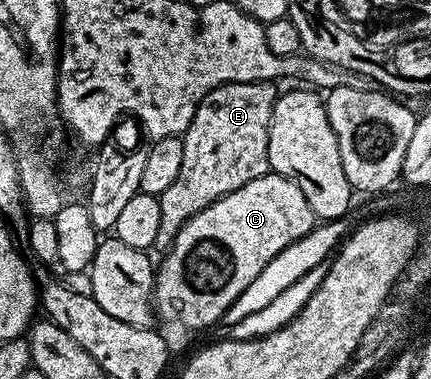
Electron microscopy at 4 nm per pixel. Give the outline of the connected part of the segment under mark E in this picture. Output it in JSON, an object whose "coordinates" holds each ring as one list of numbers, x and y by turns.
{"coordinates":[[271,81,230,83,210,91,202,99,190,127,182,135,182,171,159,196,162,220,158,226,157,250,169,249,180,228,210,202,268,174,270,115,278,96,276,87]]}

